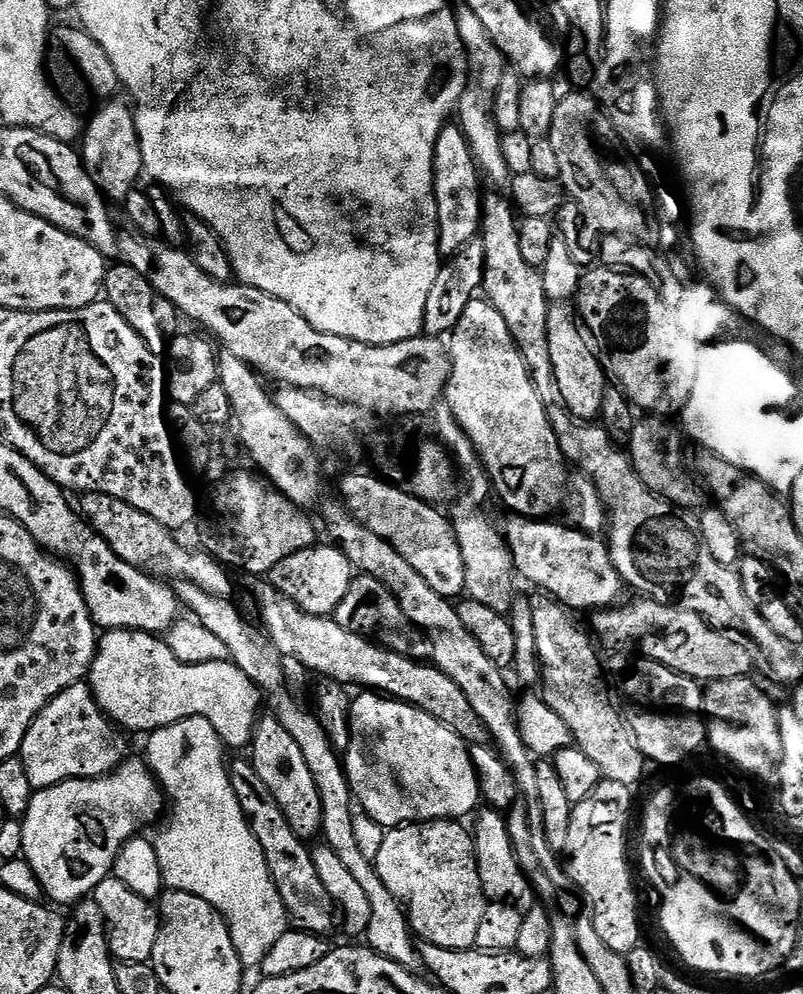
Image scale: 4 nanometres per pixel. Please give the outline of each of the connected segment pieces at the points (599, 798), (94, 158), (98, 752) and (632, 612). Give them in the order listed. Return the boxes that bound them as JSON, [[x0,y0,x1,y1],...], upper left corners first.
[[563,779,641,954],[82,102,144,202],[18,682,125,790],[590,598,758,682]]

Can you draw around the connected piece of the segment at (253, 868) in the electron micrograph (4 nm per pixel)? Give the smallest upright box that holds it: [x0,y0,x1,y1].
[146,716,290,969]

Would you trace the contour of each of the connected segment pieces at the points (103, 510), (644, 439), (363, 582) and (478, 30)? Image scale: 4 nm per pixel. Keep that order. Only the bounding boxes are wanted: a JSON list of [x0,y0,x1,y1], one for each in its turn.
[[79,492,232,598],[626,418,706,513],[334,574,429,658],[454,2,514,189]]

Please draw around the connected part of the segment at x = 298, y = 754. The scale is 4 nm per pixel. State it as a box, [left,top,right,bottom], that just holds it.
[250,714,321,841]

